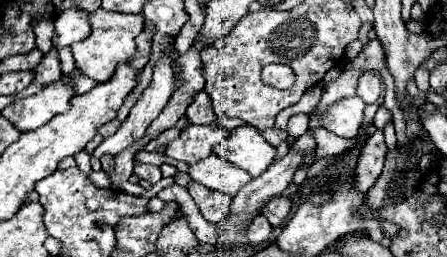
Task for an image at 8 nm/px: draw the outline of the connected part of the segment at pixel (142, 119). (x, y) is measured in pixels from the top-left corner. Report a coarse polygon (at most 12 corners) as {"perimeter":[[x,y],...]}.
{"perimeter":[[159,59],[153,81],[115,135],[91,157],[129,149],[147,133],[175,89],[173,59]]}

